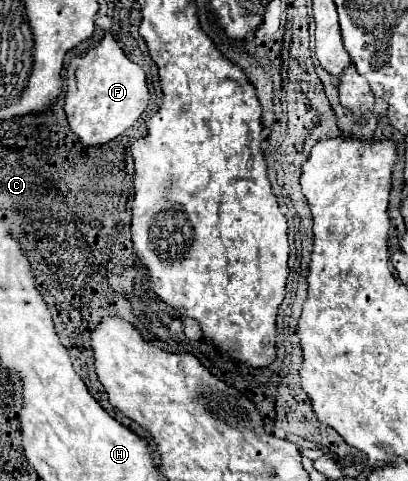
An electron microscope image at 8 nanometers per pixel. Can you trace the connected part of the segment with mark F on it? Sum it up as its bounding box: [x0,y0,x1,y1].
[66,35,148,147]

